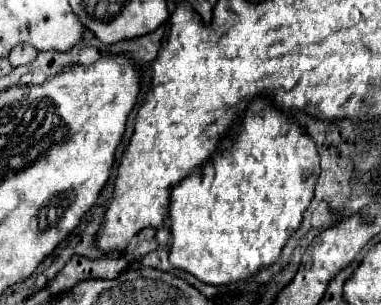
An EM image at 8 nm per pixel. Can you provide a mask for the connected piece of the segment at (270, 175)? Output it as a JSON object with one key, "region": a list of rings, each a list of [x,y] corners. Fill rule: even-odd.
{"region":[[[261,97],[255,99],[251,103],[251,109],[247,111],[257,111],[257,113],[245,113],[241,123],[233,129],[233,135],[227,139],[227,143],[221,145],[221,153],[215,153],[213,161],[209,165],[205,165],[203,169],[191,173],[185,181],[181,181],[173,191],[171,191],[171,201],[169,201],[169,227],[171,227],[171,249],[169,249],[169,263],[177,269],[183,269],[191,275],[195,275],[201,283],[207,285],[229,285],[235,281],[247,281],[253,279],[261,269],[271,267],[273,263],[277,263],[277,259],[281,257],[281,251],[285,247],[285,243],[289,241],[289,237],[301,227],[303,221],[303,213],[307,211],[309,203],[313,201],[313,193],[315,193],[315,185],[319,179],[319,155],[317,155],[317,147],[315,143],[301,131],[299,125],[295,125],[293,117],[283,111],[273,109],[267,101],[263,101]]]}

